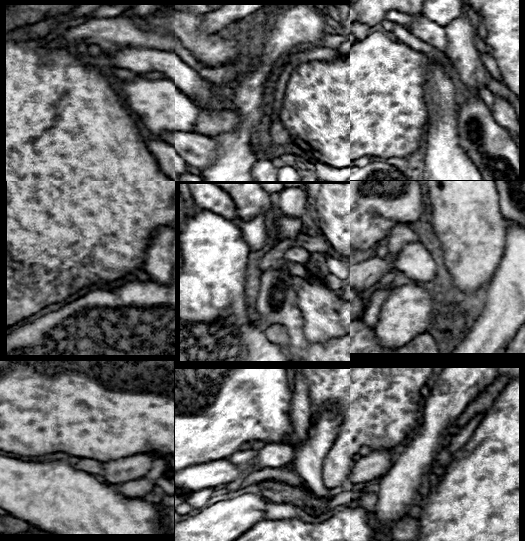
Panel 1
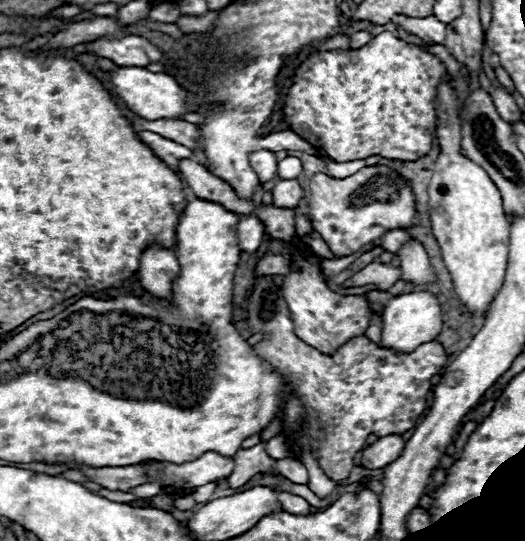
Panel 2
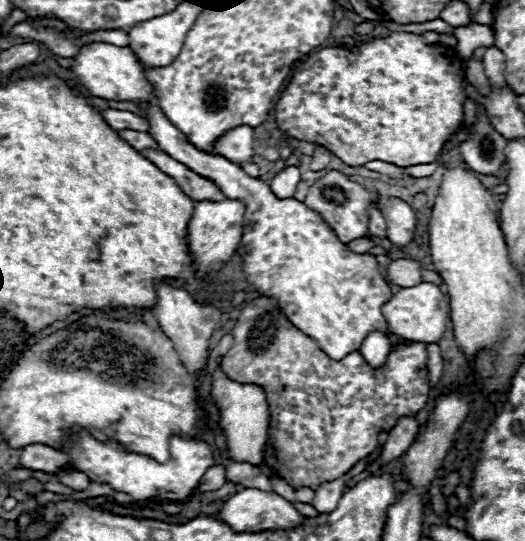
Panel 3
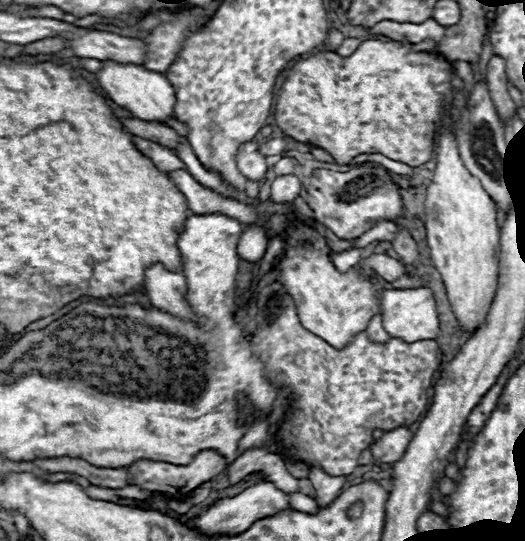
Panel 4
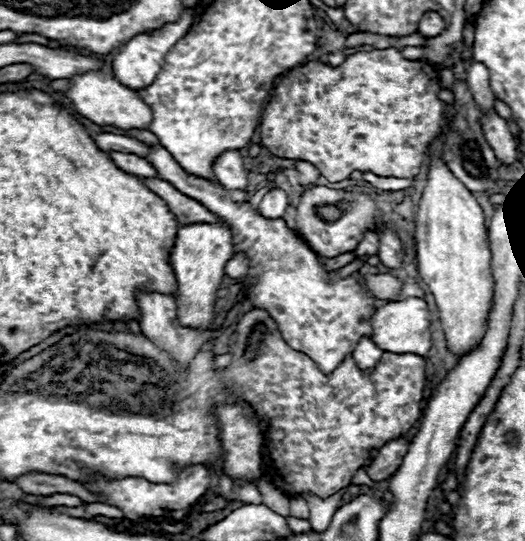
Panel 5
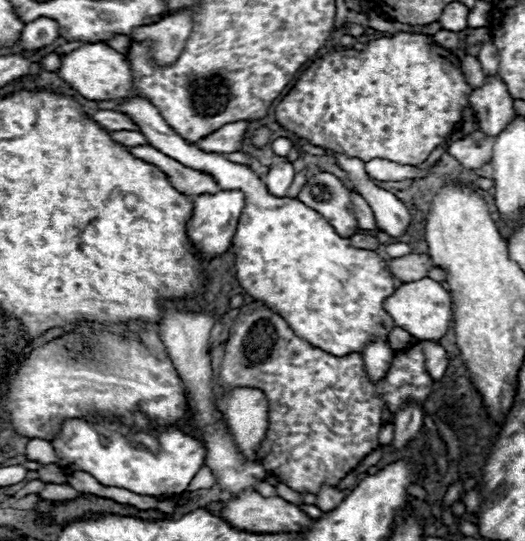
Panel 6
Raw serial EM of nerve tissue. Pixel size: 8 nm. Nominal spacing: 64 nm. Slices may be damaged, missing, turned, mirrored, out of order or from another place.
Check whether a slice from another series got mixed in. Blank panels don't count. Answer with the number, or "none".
none

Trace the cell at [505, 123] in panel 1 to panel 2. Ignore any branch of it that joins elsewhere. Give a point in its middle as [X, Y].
[506, 106]

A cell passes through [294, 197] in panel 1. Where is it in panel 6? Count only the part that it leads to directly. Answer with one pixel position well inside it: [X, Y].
[281, 176]

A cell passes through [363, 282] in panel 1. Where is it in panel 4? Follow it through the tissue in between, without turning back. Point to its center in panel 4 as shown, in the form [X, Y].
[389, 269]

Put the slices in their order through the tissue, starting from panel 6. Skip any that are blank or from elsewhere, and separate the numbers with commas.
6, 3, 5, 4, 2, 1

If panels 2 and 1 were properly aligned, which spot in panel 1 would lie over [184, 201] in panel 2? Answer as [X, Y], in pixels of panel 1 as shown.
[188, 213]

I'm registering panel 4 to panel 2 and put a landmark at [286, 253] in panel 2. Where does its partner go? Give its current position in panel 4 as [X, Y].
[290, 246]

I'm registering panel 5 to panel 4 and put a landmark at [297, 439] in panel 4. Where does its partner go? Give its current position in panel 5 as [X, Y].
[288, 460]

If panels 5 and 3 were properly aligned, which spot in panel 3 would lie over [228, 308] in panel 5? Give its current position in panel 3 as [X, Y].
[239, 290]

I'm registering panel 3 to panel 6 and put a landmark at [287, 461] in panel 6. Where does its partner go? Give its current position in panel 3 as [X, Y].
[288, 461]

